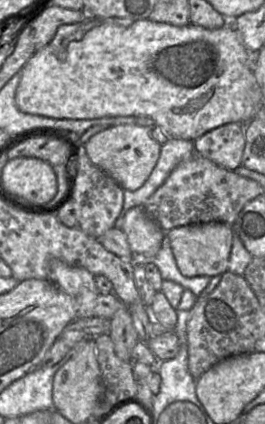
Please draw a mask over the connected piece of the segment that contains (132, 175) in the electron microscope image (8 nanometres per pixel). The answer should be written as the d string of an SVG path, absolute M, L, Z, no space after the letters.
M124 124L109 127L93 135L84 148L91 162L112 177L124 190L136 191L144 185L156 166L162 145L145 128Z

